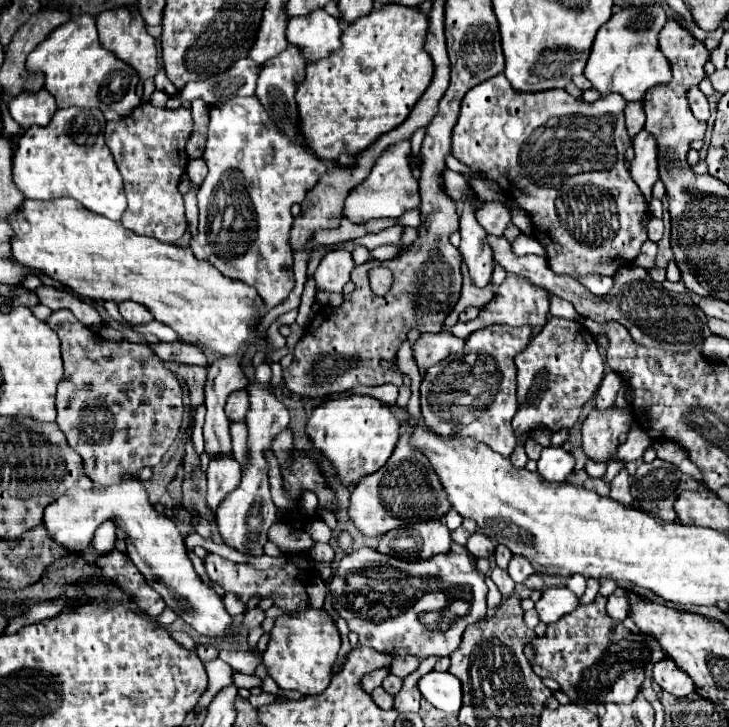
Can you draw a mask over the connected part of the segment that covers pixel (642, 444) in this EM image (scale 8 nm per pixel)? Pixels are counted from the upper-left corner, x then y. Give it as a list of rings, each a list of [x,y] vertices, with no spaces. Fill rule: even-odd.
[[[633,423],[631,431],[629,431],[629,437],[619,447],[619,455],[615,455],[615,459],[625,459],[627,463],[629,461],[637,461],[637,459],[643,457],[645,449],[651,445],[651,441],[653,439],[649,437],[649,433],[639,423]]]

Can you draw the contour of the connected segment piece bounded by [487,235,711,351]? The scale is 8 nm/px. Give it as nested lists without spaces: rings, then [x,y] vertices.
[[[487,235],[487,243],[493,249],[493,259],[497,265],[501,265],[507,273],[519,275],[529,279],[531,283],[545,287],[549,293],[573,303],[573,307],[579,311],[579,315],[583,315],[585,319],[593,319],[597,323],[609,323],[609,321],[617,321],[621,323],[629,335],[633,337],[635,343],[643,345],[643,347],[661,347],[667,351],[689,351],[693,347],[699,347],[705,337],[711,335],[711,329],[707,325],[707,315],[691,301],[691,293],[671,293],[665,291],[661,287],[661,283],[655,283],[647,269],[633,265],[633,267],[625,267],[623,271],[619,271],[619,275],[615,275],[615,285],[611,289],[611,297],[595,297],[591,293],[585,291],[585,287],[573,279],[571,275],[559,275],[553,273],[547,267],[547,261],[543,257],[537,255],[515,255],[511,251],[511,243],[505,237],[495,237],[495,235]]]

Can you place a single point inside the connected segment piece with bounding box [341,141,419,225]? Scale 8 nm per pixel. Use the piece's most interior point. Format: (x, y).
(390, 189)

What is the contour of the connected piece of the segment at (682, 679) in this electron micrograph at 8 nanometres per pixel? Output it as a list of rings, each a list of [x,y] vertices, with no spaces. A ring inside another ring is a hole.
[[[669,657],[655,663],[653,679],[661,685],[661,689],[665,689],[665,691],[669,691],[671,695],[677,695],[677,697],[685,697],[685,695],[691,695],[695,691],[693,679],[685,671],[681,671],[675,665],[675,661],[669,659]]]

